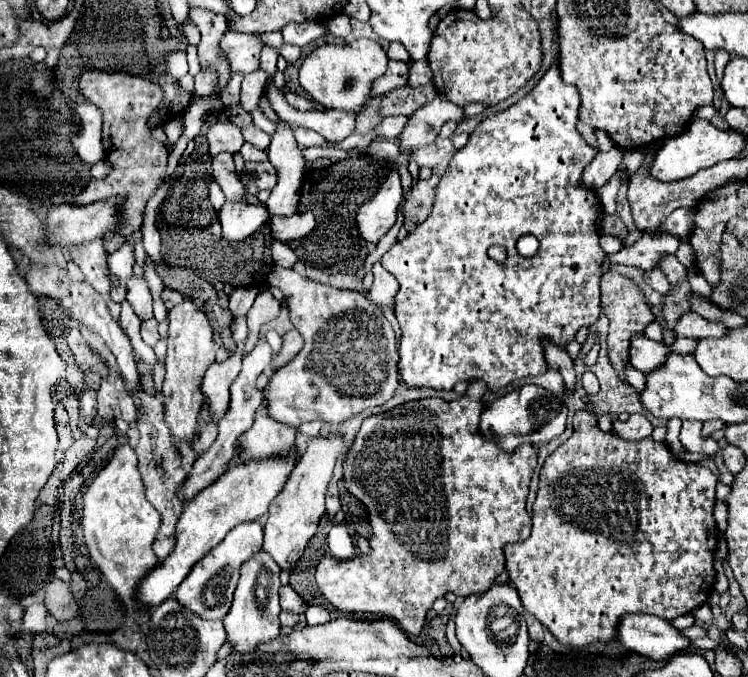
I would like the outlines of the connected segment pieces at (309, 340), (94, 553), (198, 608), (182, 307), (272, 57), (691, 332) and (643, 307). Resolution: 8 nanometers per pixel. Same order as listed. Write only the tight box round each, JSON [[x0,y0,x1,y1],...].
[[263,268,399,428],[83,444,161,624],[175,522,263,620],[163,296,215,446],[261,46,277,84],[673,310,725,338],[601,272,653,380]]

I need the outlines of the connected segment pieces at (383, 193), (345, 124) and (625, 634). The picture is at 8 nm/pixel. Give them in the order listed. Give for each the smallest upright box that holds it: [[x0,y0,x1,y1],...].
[[357,166,403,242],[267,86,355,142],[617,614,689,660]]

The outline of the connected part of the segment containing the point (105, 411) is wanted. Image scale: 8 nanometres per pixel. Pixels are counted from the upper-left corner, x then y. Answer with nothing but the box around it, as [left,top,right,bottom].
[97,374,137,426]

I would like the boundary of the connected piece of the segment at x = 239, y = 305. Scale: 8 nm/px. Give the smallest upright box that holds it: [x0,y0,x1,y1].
[229,288,259,318]

